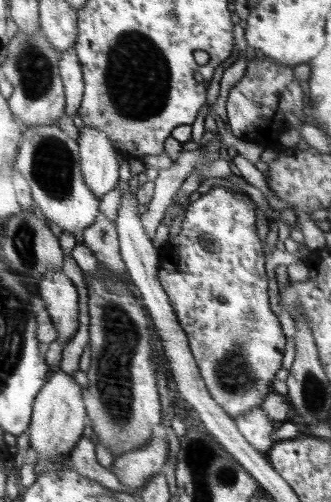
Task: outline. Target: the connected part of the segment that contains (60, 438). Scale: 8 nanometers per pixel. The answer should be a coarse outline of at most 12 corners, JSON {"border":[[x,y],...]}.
{"border":[[60,369],[34,401],[29,447],[70,453],[85,429],[81,387]]}

